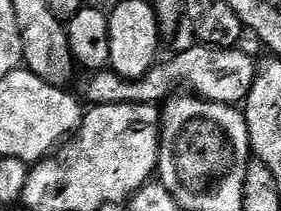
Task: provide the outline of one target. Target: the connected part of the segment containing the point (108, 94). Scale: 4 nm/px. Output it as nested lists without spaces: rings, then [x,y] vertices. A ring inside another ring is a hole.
[[[194,43],[191,49],[175,55],[171,61],[155,63],[142,77],[130,81],[113,71],[94,71],[83,87],[81,96],[96,105],[158,105],[165,102],[181,85],[191,85],[193,92],[206,101],[237,106],[245,102],[258,76],[258,65],[242,47],[215,48],[213,45]]]

